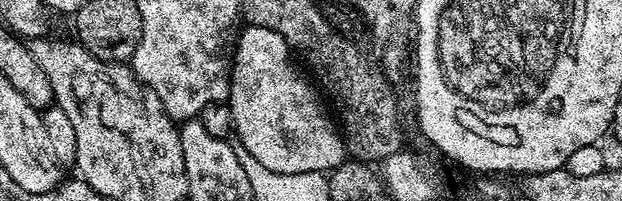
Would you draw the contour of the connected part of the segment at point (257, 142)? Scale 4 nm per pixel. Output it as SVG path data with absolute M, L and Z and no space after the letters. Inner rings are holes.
M248 24L245 29L245 32L243 29L239 33L232 57L232 81L226 101L232 115L235 139L240 140L242 146L246 146L246 150L250 150L250 154L254 154L254 158L258 158L258 162L266 166L266 170L274 170L278 174L331 174L339 164L344 163L346 149L343 135L338 131L333 117L332 120L328 117L328 112L316 93L317 85L311 79L308 81L292 65L294 53L282 34L253 24Z

